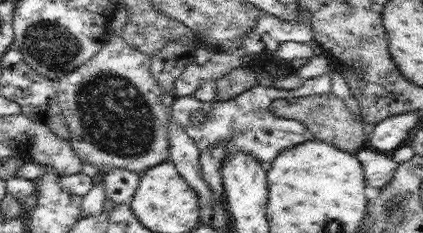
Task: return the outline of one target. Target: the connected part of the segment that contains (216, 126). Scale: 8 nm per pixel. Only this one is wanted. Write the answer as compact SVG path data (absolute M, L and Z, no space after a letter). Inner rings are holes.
M330 73L318 78L306 80L297 90L278 90L265 85L254 86L242 92L236 98L224 101L202 102L194 96L175 97L172 103L171 116L180 124L180 128L190 135L198 150L204 150L218 141L226 141L226 154L223 162L234 153L245 152L257 158L260 162L272 162L280 152L292 146L314 139L310 130L302 122L290 121L290 118L274 117L271 104L277 99L292 99L307 95L330 94L332 82ZM197 110L206 112L206 120L200 126L194 126L190 115Z

